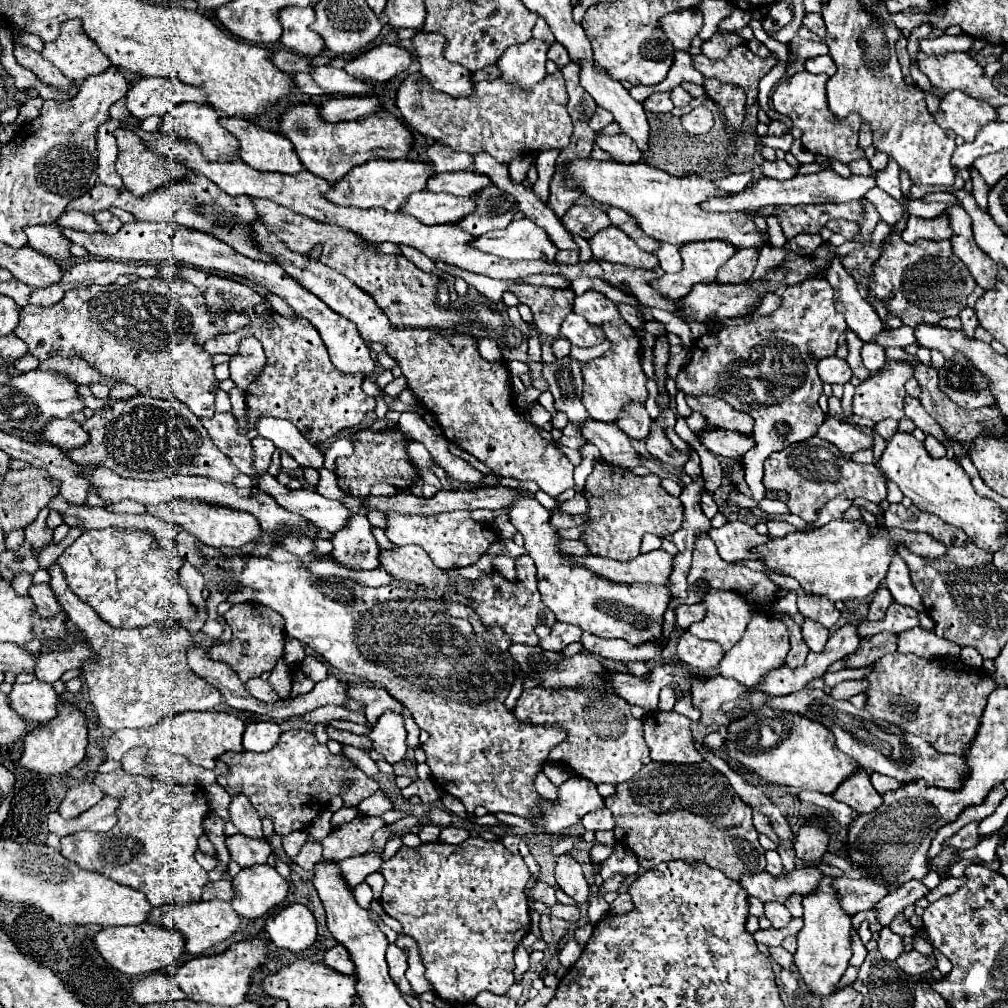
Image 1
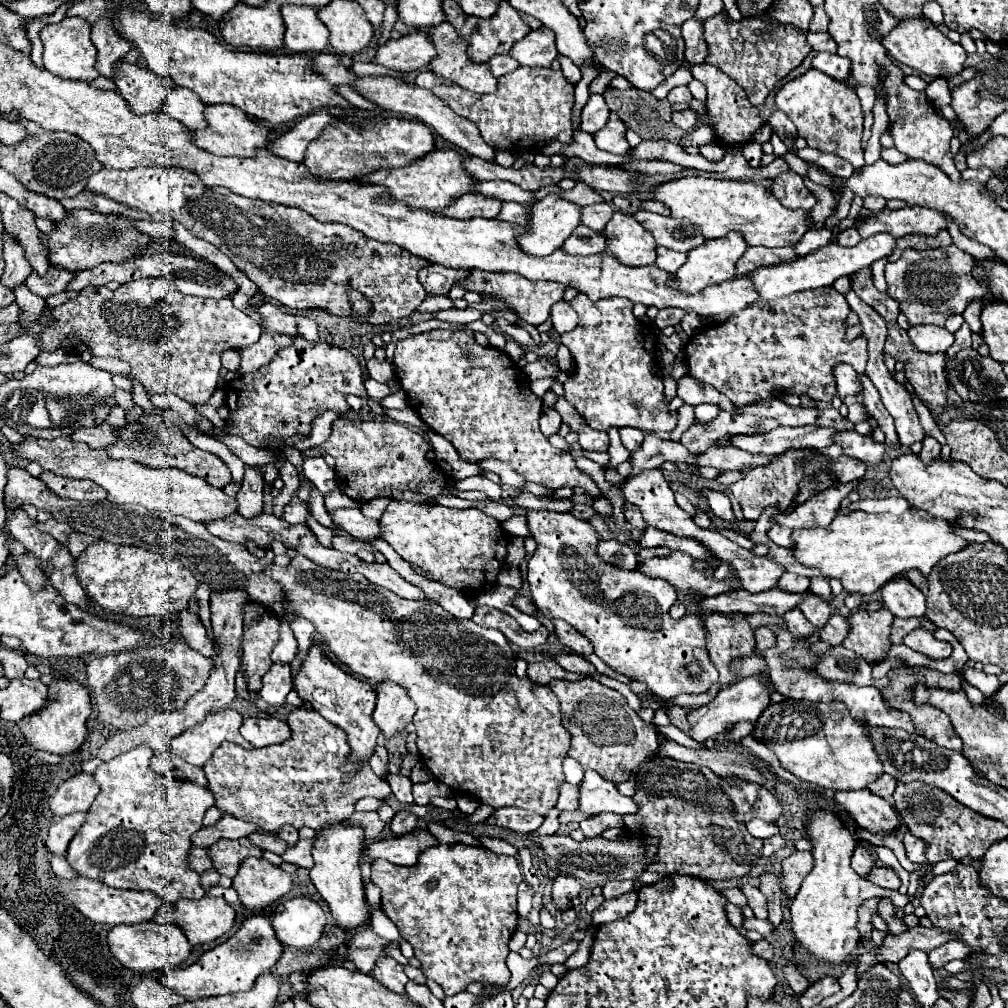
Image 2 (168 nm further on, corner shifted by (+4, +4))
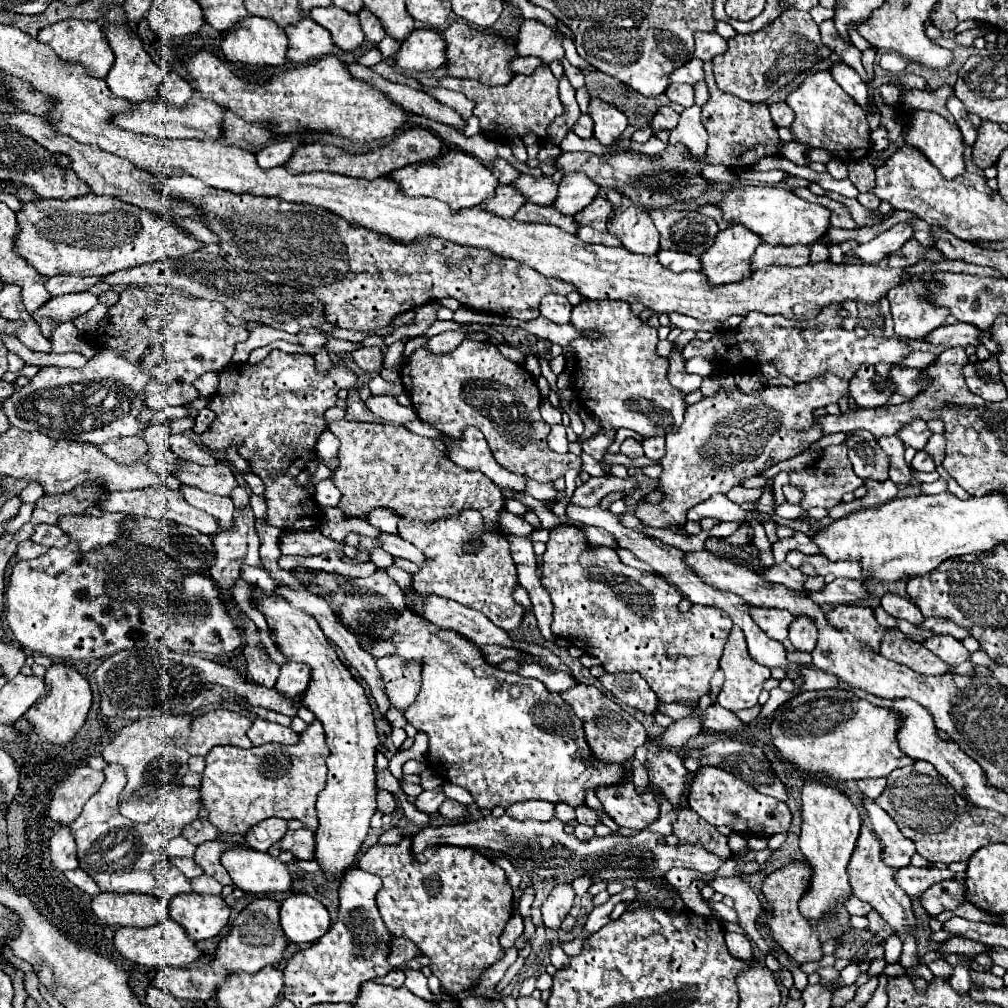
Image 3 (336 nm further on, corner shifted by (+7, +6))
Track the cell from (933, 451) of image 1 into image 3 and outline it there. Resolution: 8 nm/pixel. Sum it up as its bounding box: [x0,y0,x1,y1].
[913,450,935,472]

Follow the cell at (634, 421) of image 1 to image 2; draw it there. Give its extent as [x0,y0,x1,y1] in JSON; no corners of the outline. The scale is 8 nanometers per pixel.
[618,428,644,452]

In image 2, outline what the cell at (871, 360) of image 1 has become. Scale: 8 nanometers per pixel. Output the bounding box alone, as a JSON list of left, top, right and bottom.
[686,288,868,410]

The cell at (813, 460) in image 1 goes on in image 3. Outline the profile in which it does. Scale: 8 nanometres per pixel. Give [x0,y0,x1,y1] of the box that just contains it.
[727,480,773,504]

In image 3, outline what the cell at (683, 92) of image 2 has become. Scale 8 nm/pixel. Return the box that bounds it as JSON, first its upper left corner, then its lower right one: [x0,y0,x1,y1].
[665,84,695,106]

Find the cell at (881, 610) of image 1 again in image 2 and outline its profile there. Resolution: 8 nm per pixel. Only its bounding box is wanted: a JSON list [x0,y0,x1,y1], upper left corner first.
[842,608,892,664]

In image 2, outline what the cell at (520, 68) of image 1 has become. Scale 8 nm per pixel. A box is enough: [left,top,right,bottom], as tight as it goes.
[508,28,558,68]

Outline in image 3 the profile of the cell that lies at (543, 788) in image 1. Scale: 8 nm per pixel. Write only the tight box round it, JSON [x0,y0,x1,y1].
[575,806,601,826]

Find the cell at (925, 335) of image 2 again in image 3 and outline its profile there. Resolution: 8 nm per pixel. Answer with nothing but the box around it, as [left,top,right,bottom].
[927,322,1001,354]

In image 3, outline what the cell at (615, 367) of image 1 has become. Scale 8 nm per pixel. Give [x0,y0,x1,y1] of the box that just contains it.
[571,300,687,438]

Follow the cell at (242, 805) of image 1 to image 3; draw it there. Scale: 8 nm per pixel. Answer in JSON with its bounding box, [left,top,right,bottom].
[281,828,315,860]

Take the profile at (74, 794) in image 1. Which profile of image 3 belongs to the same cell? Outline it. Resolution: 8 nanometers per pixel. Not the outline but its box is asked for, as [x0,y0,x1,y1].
[49,766,103,824]

